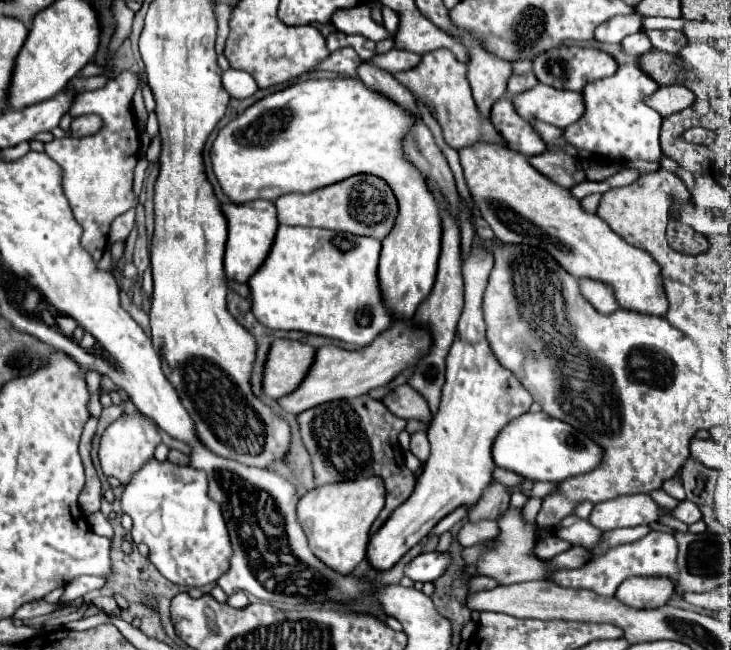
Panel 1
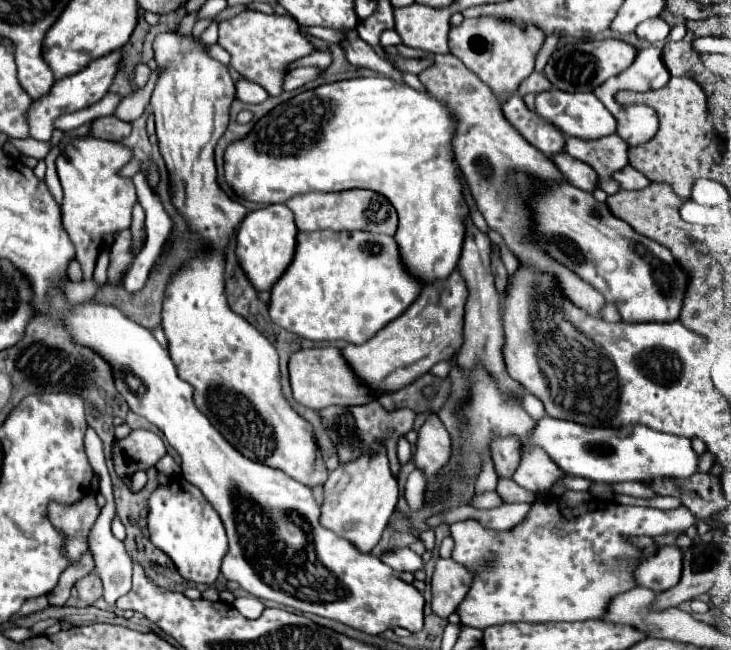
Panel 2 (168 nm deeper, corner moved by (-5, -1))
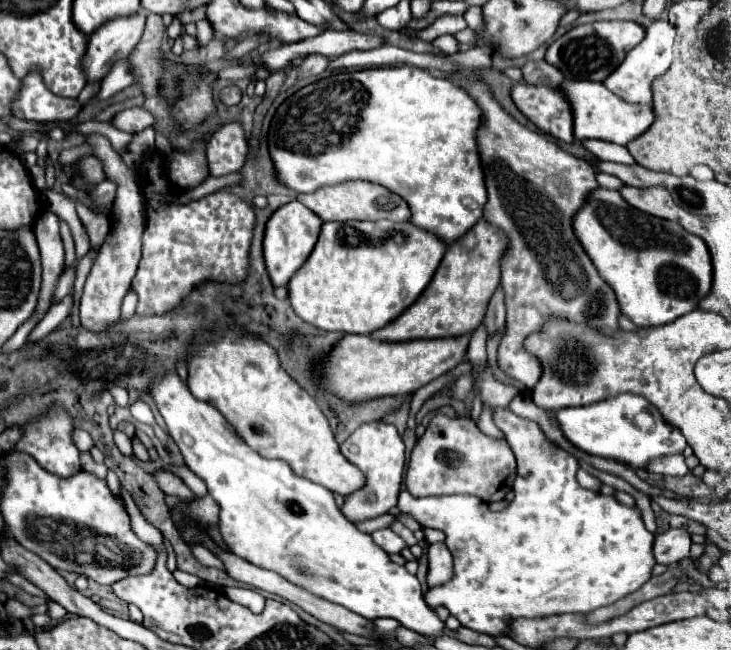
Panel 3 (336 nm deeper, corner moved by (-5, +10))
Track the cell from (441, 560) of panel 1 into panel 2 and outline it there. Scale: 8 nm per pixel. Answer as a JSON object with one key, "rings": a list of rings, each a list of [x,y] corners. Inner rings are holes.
{"rings":[[[408,547],[390,549],[390,551],[382,553],[382,555],[380,555],[380,559],[382,559],[382,563],[390,565],[396,573],[404,573],[404,571],[414,573],[414,571],[418,571],[418,569],[424,569],[422,559],[420,559],[414,551],[410,551]]]}

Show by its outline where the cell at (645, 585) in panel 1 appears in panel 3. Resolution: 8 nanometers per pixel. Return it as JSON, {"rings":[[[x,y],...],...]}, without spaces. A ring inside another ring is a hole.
{"rings":[[[674,528],[662,534],[656,534],[654,540],[654,558],[662,566],[676,566],[680,560],[690,556],[690,534],[686,528]]]}

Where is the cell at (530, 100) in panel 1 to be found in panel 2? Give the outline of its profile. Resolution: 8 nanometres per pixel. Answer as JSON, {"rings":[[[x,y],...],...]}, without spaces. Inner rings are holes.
{"rings":[[[550,89],[544,93],[536,95],[536,113],[540,117],[544,117],[546,121],[550,121],[552,125],[556,125],[562,133],[570,133],[578,139],[602,139],[608,135],[616,133],[616,119],[612,117],[612,113],[604,107],[604,103],[589,91],[566,92],[560,89]]]}

